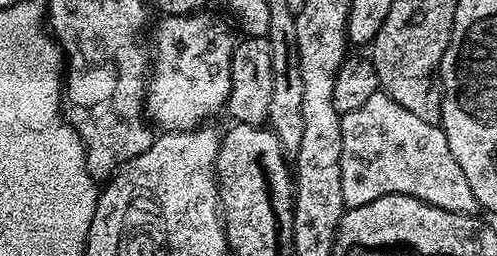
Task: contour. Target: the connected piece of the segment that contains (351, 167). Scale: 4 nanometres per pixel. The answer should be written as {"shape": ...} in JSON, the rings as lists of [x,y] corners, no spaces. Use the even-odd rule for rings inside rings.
{"shape":[[[382,91],[375,93],[373,99],[357,111],[342,114],[341,195],[347,209],[368,205],[373,203],[373,199],[381,199],[385,195],[409,195],[445,211],[468,215],[480,212],[473,190],[465,179],[465,171],[461,171],[457,159],[453,159],[453,151],[449,151],[449,139],[445,139],[442,124],[430,125],[425,123],[425,119],[417,119],[417,115],[405,111],[401,103]]]}

